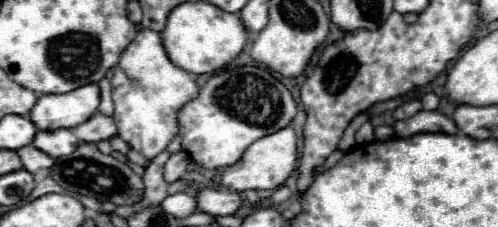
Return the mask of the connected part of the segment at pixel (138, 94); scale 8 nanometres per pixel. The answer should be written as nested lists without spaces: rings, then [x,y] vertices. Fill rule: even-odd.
[[[145,28],[137,32],[135,40],[121,54],[119,64],[113,68],[111,88],[115,104],[113,120],[117,124],[119,138],[123,138],[147,160],[153,160],[157,154],[161,154],[175,138],[177,112],[197,96],[193,76],[169,60],[161,44],[161,34]]]

